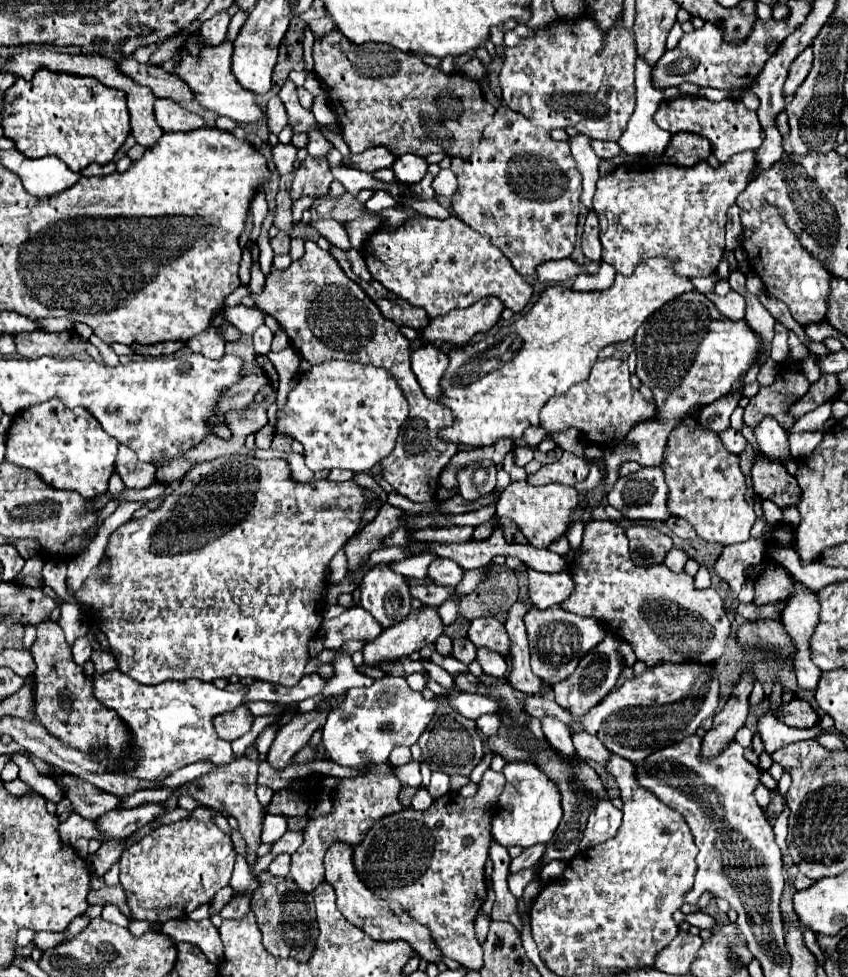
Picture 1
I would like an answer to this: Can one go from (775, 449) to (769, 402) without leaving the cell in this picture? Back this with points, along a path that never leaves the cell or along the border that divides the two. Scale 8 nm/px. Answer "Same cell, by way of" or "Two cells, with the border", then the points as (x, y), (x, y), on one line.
Two cells, with the border (753, 429), (756, 428), (756, 425), (765, 416), (771, 415), (774, 416), (774, 419), (778, 420), (778, 423), (786, 431)

